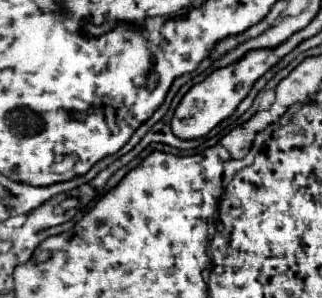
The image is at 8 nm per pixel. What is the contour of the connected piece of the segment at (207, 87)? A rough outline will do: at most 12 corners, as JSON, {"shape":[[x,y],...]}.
{"shape":[[268,50],[212,72],[178,104],[172,132],[206,136],[268,72]]}

